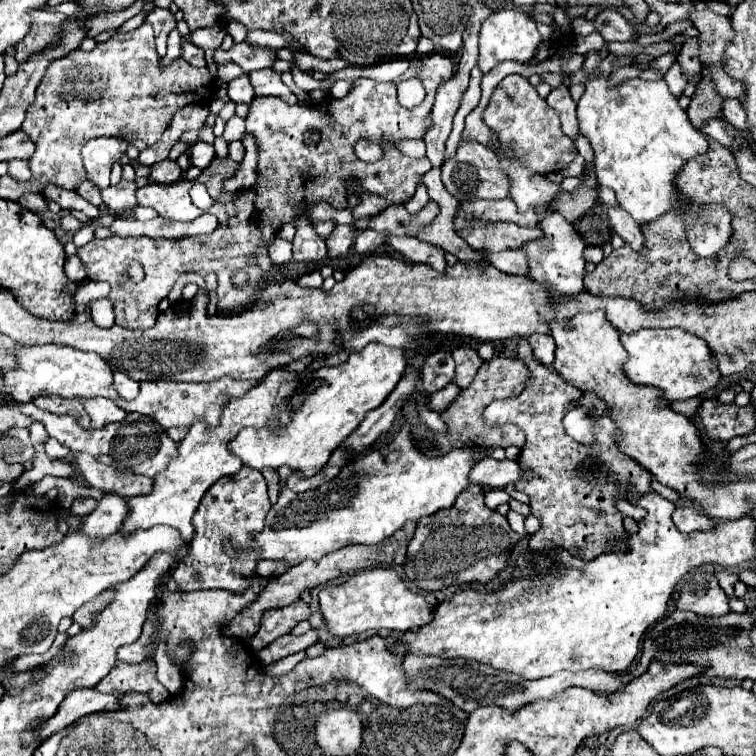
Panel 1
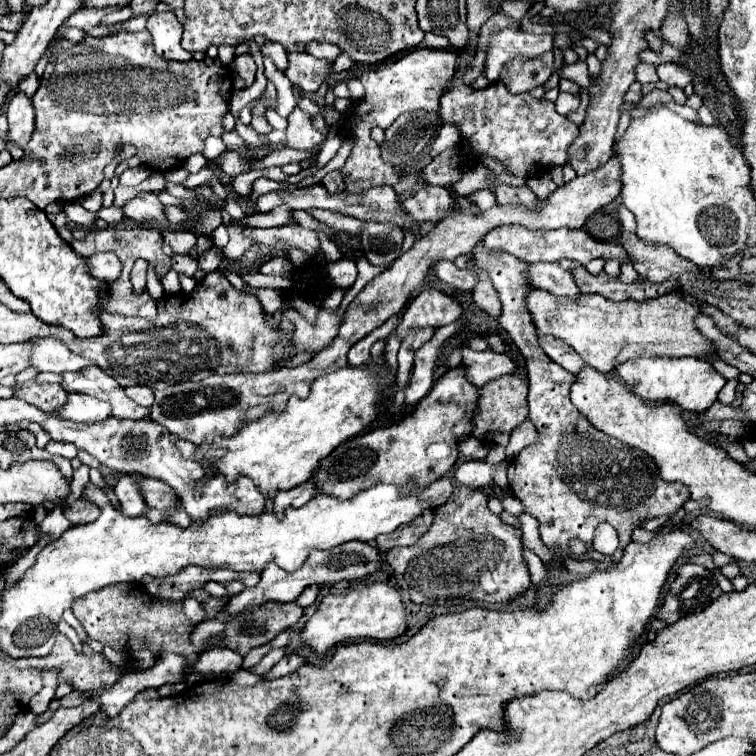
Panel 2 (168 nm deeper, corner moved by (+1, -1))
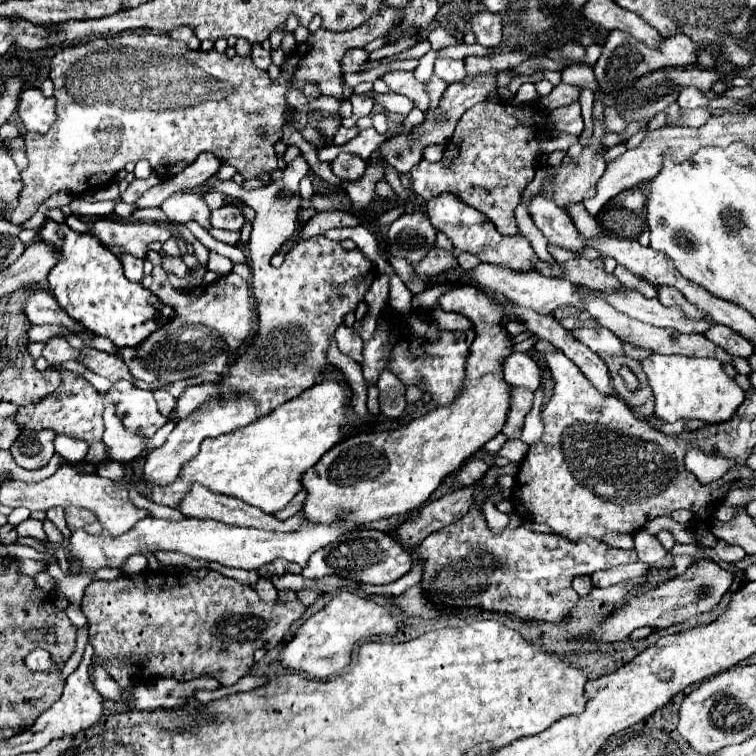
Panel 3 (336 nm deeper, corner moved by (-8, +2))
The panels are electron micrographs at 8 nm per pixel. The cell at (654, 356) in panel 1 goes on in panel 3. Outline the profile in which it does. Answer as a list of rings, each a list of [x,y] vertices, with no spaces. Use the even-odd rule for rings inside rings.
[[[650,355],[640,361],[642,371],[648,377],[648,385],[654,391],[656,405],[654,415],[666,423],[678,419],[700,419],[704,423],[722,423],[732,419],[738,405],[744,401],[744,391],[730,379],[722,363],[716,359],[698,359],[684,355]]]

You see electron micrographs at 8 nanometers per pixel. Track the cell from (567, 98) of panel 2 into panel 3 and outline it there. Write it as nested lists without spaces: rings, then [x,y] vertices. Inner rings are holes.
[[[574,101],[574,103],[566,105],[566,107],[554,109],[554,111],[550,111],[550,115],[552,115],[552,125],[554,125],[556,131],[580,135],[582,129],[584,129],[584,123],[582,123],[582,117],[580,117],[580,105],[578,105],[578,101]]]

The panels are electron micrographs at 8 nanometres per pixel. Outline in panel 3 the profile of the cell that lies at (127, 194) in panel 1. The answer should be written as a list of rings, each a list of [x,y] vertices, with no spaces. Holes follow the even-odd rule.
[[[174,193],[170,195],[160,209],[166,213],[166,217],[172,223],[188,223],[198,221],[204,229],[210,229],[210,209],[204,205],[204,201],[194,193]]]

